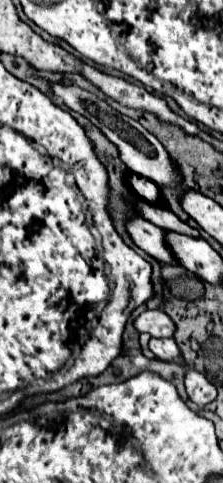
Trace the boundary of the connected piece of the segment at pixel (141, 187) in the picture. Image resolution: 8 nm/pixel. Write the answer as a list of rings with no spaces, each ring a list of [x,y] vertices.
[[[131,174],[129,180],[127,180],[127,184],[129,184],[143,200],[147,200],[147,202],[151,202],[151,204],[161,204],[161,190],[159,190],[159,186],[155,186],[151,180],[145,180],[145,178],[137,176],[137,174]]]

